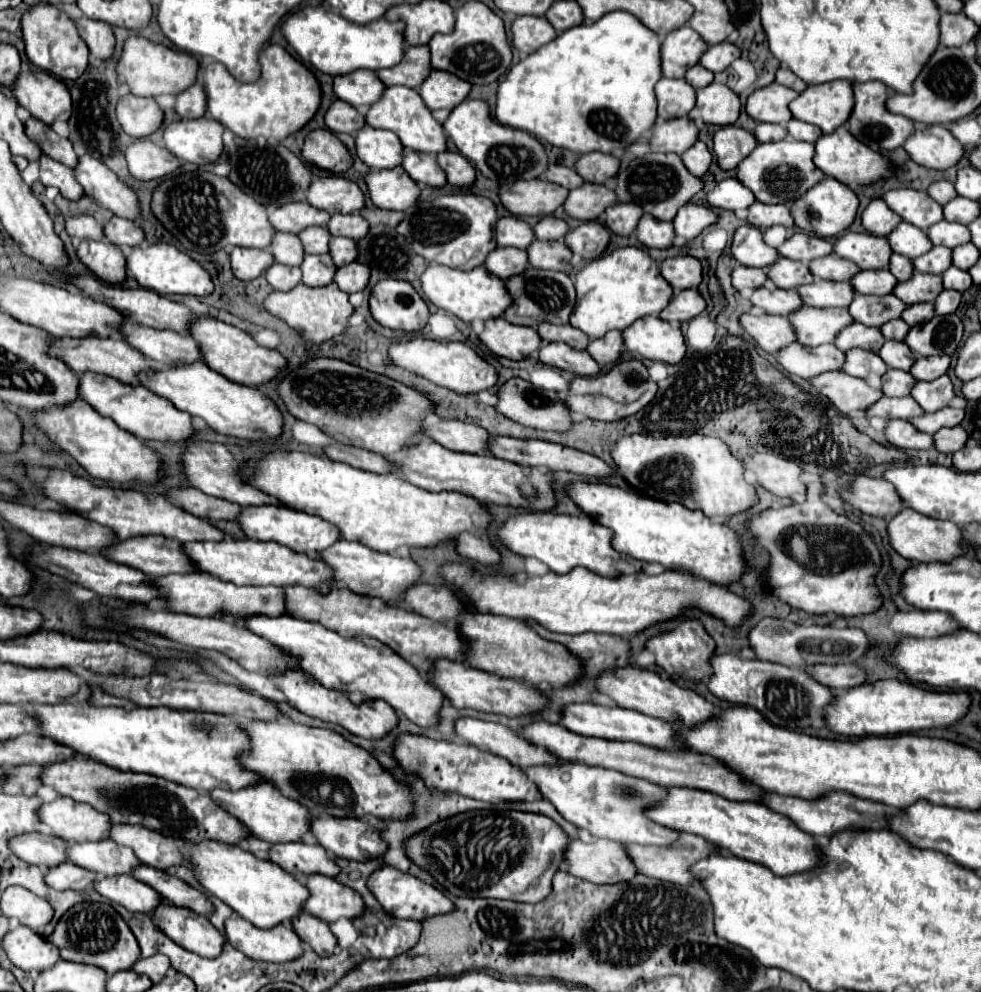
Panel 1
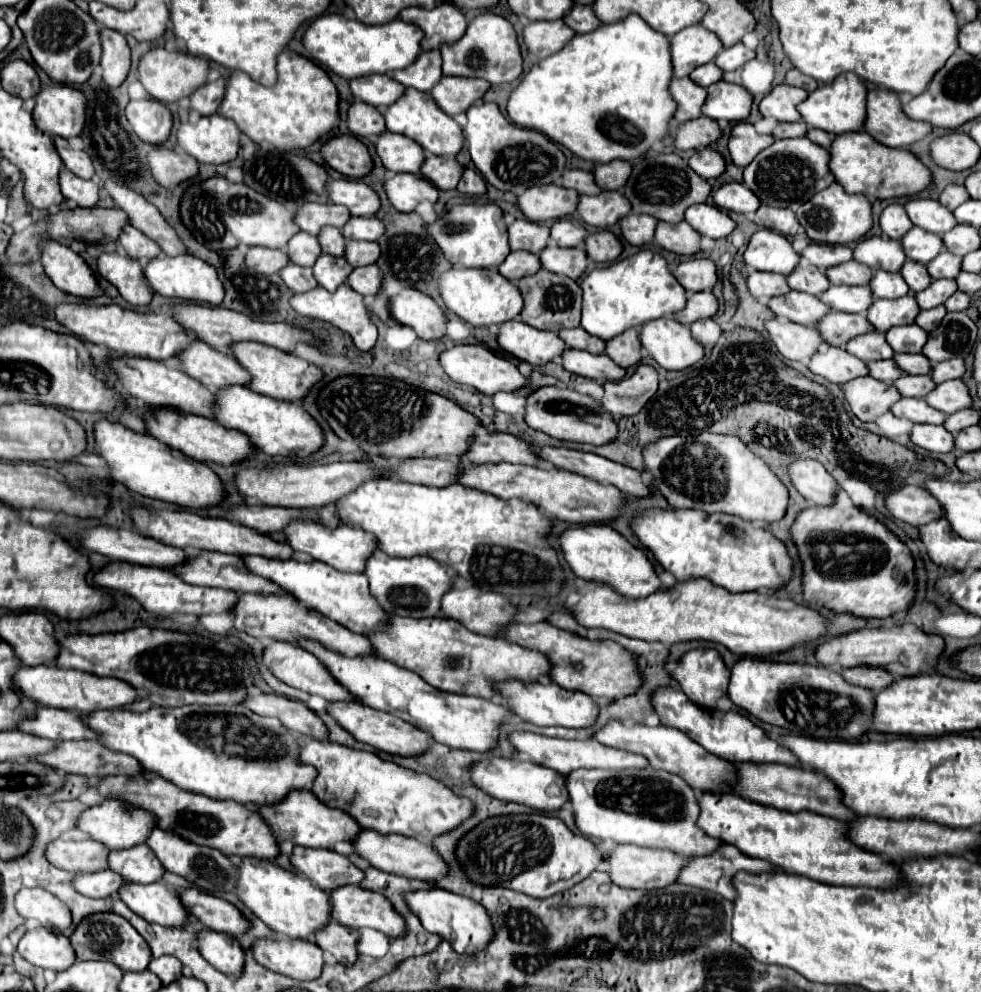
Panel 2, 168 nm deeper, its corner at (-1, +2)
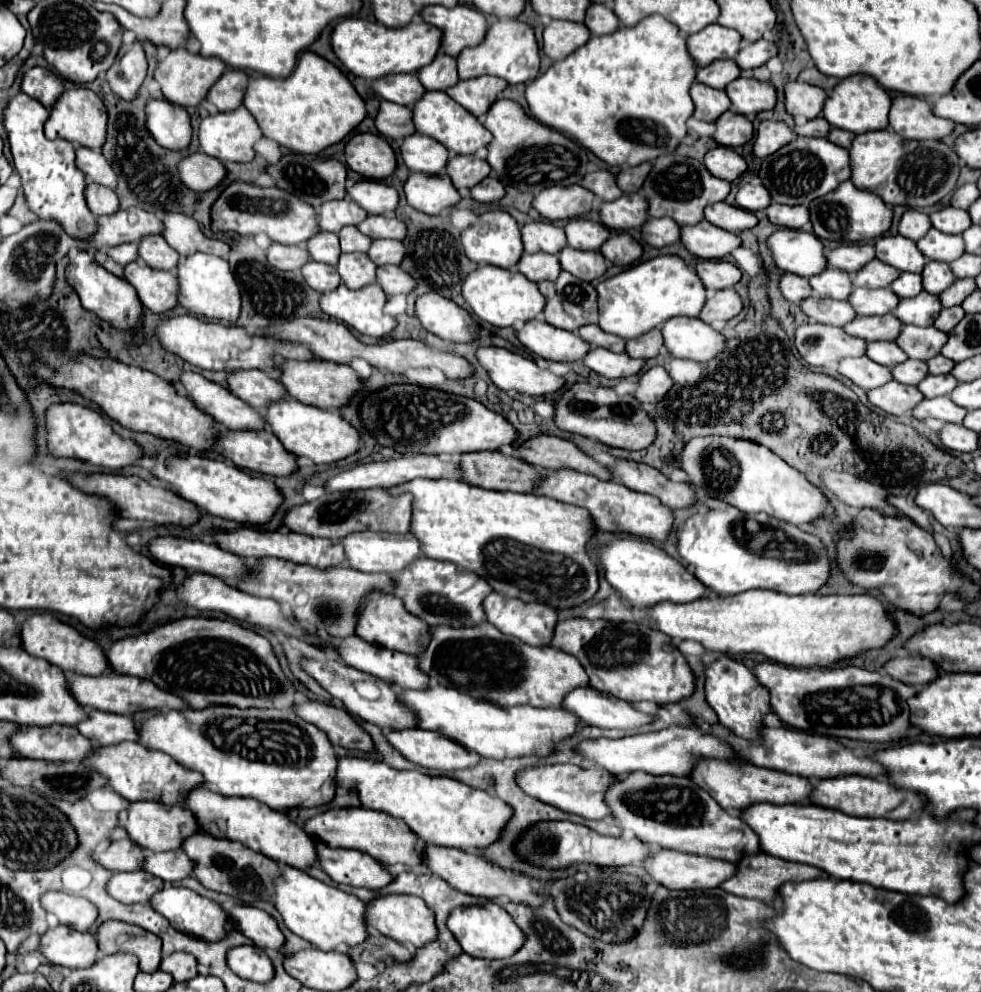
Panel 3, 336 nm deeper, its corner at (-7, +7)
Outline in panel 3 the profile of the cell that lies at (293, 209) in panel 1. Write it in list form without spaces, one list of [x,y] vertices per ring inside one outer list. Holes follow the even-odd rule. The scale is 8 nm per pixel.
[[[342,199],[342,201],[328,201],[320,207],[318,213],[318,223],[322,231],[332,231],[338,233],[346,225],[358,225],[368,217],[368,213],[358,207],[352,199]]]

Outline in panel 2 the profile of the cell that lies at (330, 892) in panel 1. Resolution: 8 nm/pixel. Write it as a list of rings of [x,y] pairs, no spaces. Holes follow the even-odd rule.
[[[340,886],[330,890],[332,918],[348,928],[374,928],[386,936],[402,936],[404,920],[396,914],[392,904],[360,886]]]

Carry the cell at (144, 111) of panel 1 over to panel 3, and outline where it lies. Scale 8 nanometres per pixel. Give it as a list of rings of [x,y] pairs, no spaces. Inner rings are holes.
[[[150,99],[146,105],[146,127],[158,141],[158,145],[170,151],[188,149],[192,143],[190,115],[184,107],[178,107],[166,99]]]

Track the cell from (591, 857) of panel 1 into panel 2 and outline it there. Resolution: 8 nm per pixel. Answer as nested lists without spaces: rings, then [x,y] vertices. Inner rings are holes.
[[[618,844],[612,852],[608,852],[604,856],[604,870],[610,874],[610,878],[616,886],[656,890],[656,888],[664,888],[664,886],[676,882],[676,872],[680,872],[682,862],[684,862],[684,858],[670,850],[644,848],[644,846],[636,846],[636,844]]]

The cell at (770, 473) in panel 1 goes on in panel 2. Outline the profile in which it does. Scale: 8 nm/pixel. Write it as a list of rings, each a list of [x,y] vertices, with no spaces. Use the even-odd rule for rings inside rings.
[[[796,460],[796,462],[792,462],[792,464],[788,466],[788,476],[790,476],[790,482],[794,484],[794,488],[796,488],[806,500],[810,500],[812,504],[818,504],[818,506],[822,506],[822,504],[832,504],[832,490],[836,490],[838,484],[836,484],[836,480],[822,468],[820,462],[816,462],[816,460]]]

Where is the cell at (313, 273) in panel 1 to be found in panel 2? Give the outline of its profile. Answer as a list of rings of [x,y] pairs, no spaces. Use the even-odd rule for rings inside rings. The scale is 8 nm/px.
[[[320,254],[312,266],[312,274],[318,286],[326,288],[328,292],[334,292],[342,282],[346,282],[348,272],[352,272],[352,266],[344,258],[330,254]]]

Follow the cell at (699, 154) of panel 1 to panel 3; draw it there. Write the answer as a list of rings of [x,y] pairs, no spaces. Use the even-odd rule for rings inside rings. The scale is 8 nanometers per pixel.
[[[730,147],[710,149],[704,157],[704,165],[714,177],[726,181],[738,179],[748,169],[748,163]]]

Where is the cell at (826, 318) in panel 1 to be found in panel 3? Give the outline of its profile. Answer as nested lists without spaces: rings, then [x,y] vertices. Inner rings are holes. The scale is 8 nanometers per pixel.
[[[892,313],[884,317],[858,317],[854,323],[844,327],[846,333],[866,339],[866,341],[896,341],[900,335],[902,321],[896,319]]]

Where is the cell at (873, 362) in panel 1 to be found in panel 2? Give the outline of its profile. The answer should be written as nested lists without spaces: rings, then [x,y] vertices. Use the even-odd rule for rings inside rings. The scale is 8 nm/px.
[[[874,360],[874,362],[866,362],[868,368],[868,376],[882,380],[882,382],[892,382],[896,380],[896,376],[900,376],[900,368],[896,368],[894,360]]]

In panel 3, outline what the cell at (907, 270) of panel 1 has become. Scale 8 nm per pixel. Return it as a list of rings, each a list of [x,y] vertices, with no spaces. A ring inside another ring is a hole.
[[[928,261],[926,267],[924,267],[924,271],[922,271],[922,285],[932,295],[940,295],[954,281],[956,281],[956,277],[954,277],[950,265],[942,263],[942,261]]]

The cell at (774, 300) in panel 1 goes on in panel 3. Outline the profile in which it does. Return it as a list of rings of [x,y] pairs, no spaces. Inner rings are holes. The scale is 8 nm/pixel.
[[[812,295],[812,299],[804,299],[800,303],[802,311],[810,317],[810,321],[844,327],[852,319],[858,317],[854,307],[848,301],[836,301],[836,299],[822,299],[818,295]]]

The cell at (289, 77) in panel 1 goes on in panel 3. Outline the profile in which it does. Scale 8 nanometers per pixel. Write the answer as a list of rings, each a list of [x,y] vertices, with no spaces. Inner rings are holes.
[[[310,51],[302,53],[296,71],[286,79],[252,79],[244,95],[244,107],[258,121],[264,137],[304,155],[314,155],[340,143],[366,117],[366,103],[348,77],[336,65]]]

